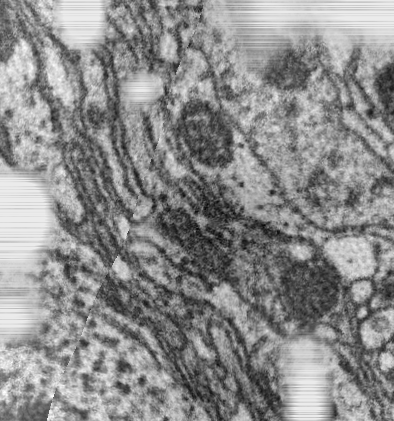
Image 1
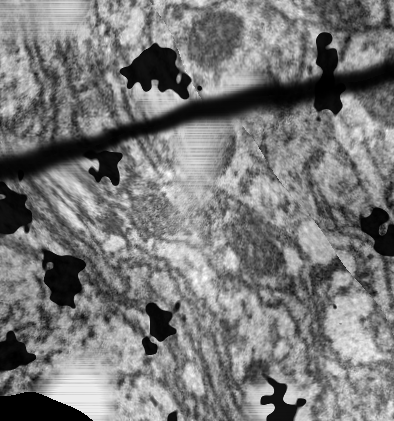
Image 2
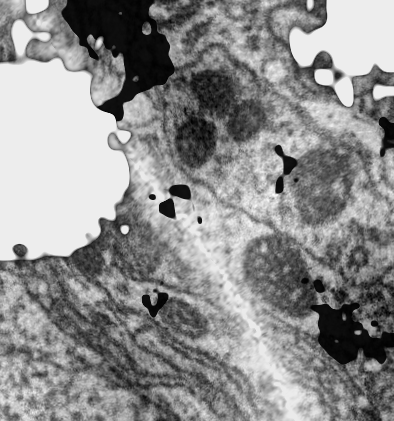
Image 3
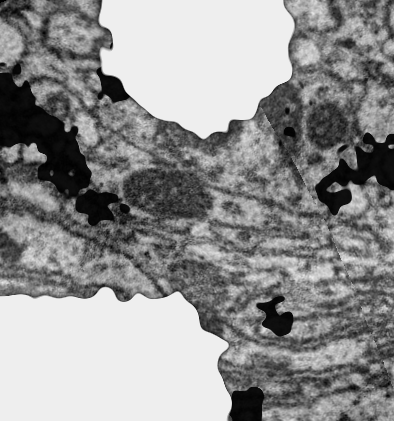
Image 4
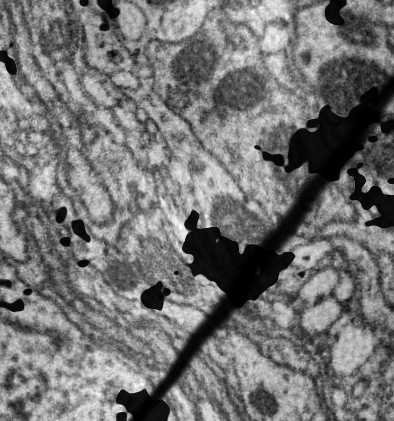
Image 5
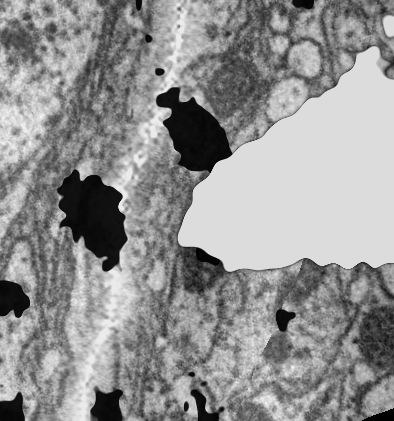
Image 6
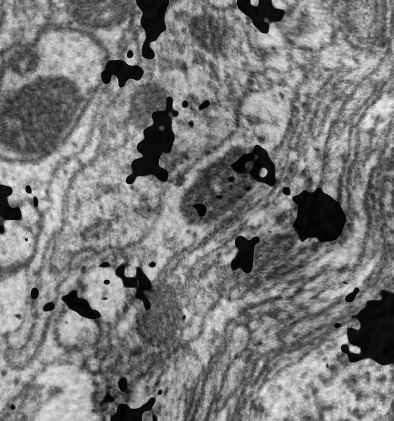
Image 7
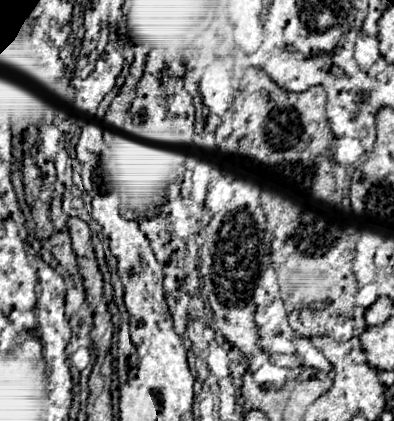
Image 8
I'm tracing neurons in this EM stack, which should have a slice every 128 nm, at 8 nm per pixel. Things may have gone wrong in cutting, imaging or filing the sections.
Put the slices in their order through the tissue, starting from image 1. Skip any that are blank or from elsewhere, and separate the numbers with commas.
1, 6, 7, 2, 5, 4, 8, 3

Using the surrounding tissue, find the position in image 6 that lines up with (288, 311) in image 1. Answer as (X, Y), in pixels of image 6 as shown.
(212, 73)

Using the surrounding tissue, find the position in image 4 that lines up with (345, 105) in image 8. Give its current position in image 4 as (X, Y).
(346, 67)

